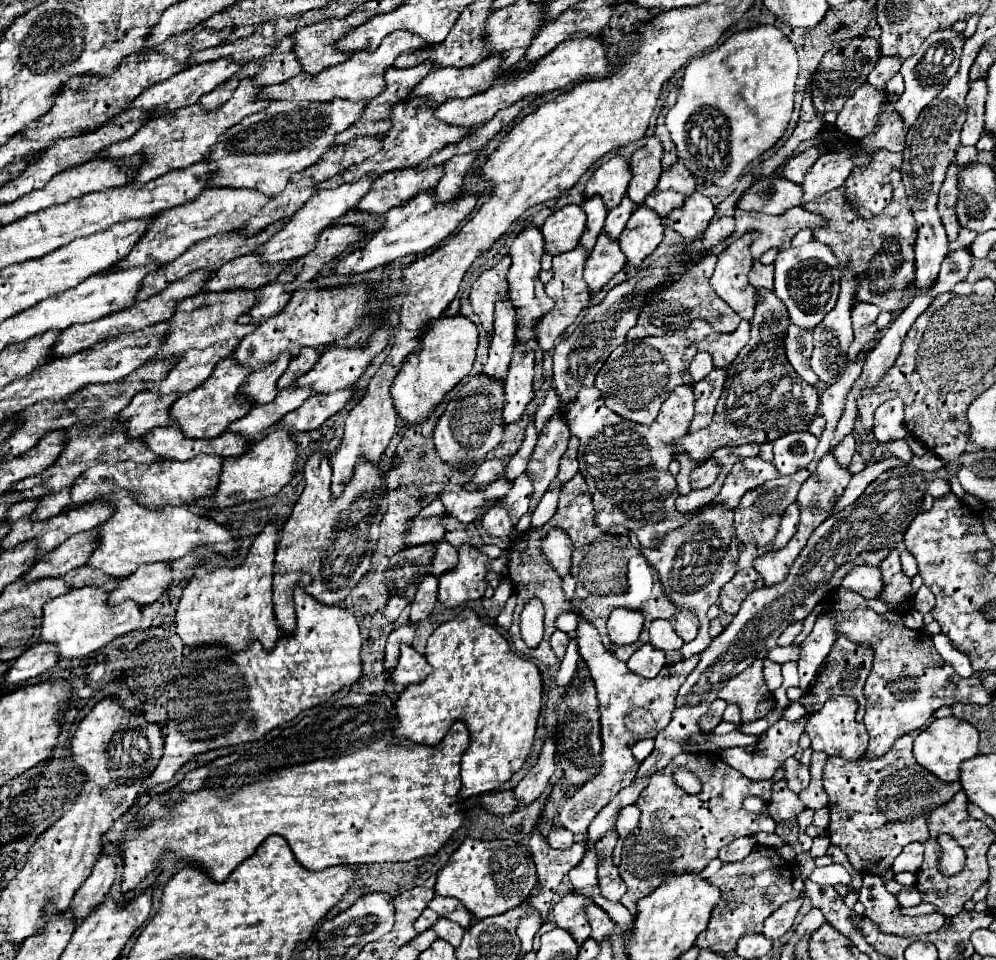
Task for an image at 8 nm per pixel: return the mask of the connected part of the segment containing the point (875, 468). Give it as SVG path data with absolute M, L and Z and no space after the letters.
M890 458L890 460L882 460L882 462L872 462L872 464L868 464L868 468L864 468L862 472L852 474L852 480L850 480L848 488L846 488L844 494L836 500L836 504L834 504L834 508L832 508L832 514L840 512L844 506L852 504L852 502L866 490L866 486L868 486L872 480L876 480L884 470L898 466L900 462L902 462L902 460L898 460L898 458Z

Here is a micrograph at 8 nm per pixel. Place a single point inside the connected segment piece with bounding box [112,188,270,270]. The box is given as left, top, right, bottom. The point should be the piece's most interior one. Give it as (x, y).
(217, 210)

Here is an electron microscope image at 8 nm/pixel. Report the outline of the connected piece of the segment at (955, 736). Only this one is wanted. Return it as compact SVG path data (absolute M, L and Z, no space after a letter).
M954 716L950 718L938 718L930 722L916 738L914 738L914 756L920 766L924 766L928 772L936 774L944 782L954 782L960 778L960 764L964 760L970 760L978 754L978 730L966 722L958 720Z

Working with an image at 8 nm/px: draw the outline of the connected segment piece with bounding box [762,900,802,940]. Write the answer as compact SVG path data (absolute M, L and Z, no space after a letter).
M792 900L792 902L788 902L788 904L780 906L780 908L764 922L762 934L764 934L768 940L780 938L784 932L790 930L790 926L792 926L792 922L794 922L794 916L796 916L796 912L800 910L800 906L802 906L802 900Z

